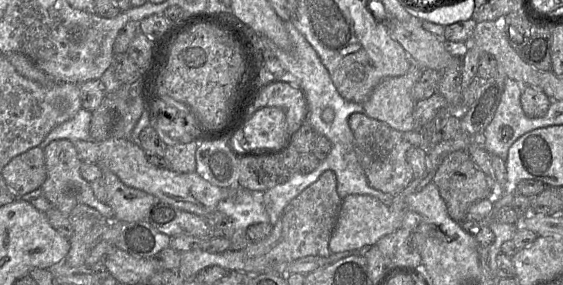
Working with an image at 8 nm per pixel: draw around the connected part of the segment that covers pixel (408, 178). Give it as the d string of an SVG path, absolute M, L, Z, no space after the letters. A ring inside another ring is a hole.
M364 113L351 114L348 124L354 136L358 161L364 169L369 186L392 196L408 186L414 178L407 162L407 152L412 145L403 138L403 133Z

